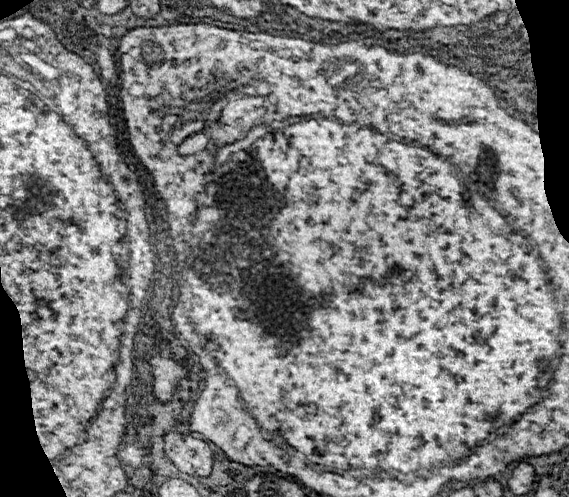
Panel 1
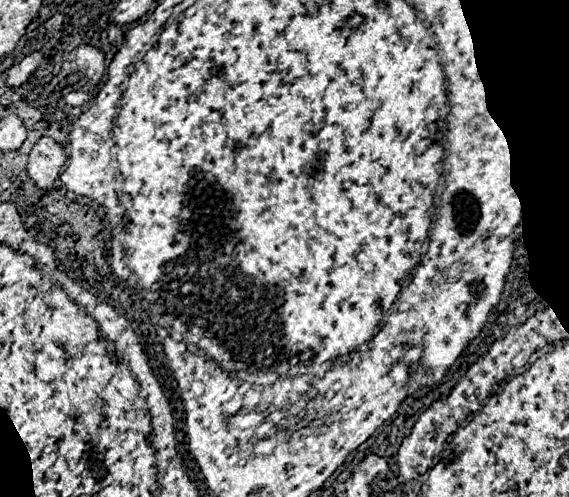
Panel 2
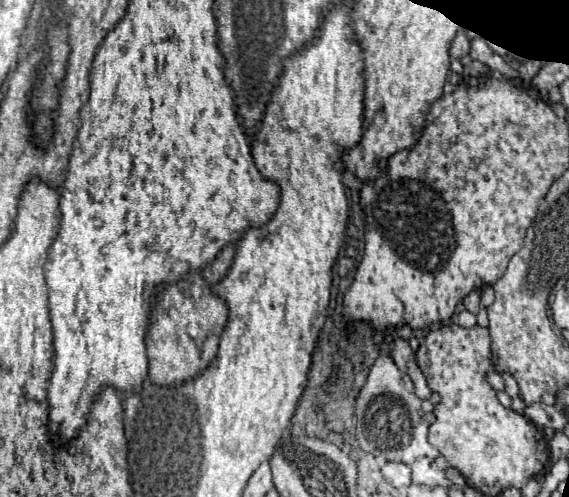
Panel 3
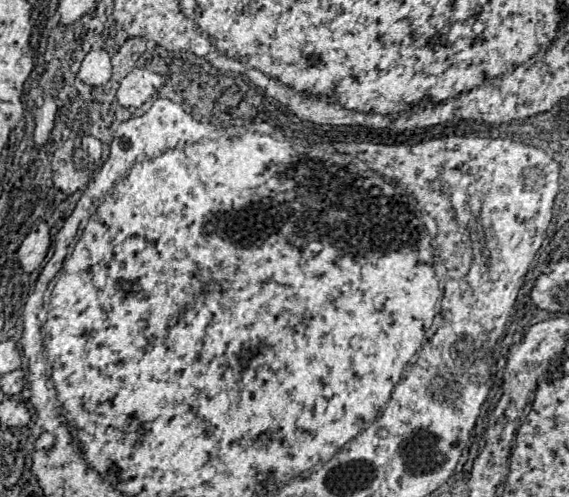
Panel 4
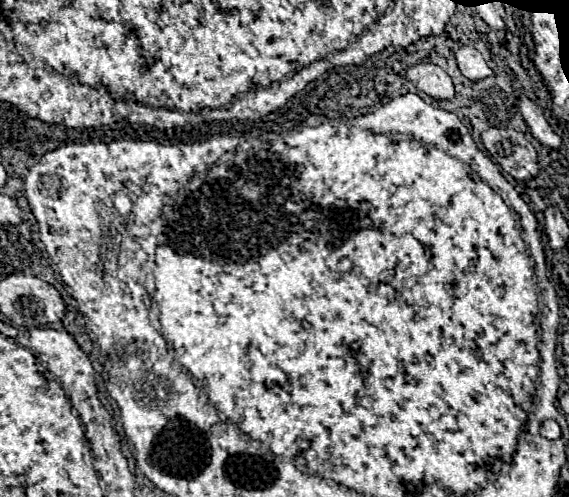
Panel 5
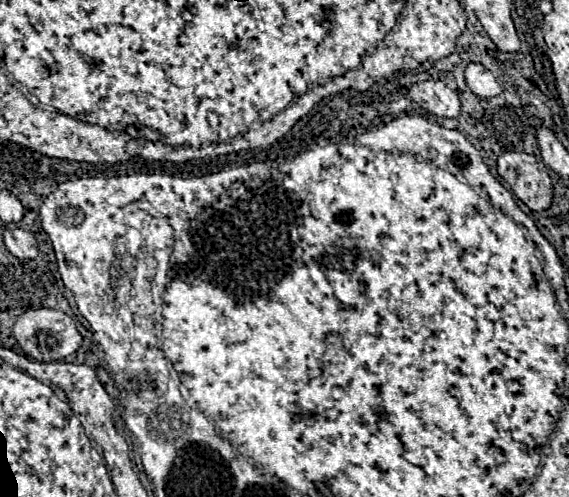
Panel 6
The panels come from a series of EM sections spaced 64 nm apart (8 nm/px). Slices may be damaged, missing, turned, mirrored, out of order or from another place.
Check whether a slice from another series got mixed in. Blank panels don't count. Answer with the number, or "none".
3

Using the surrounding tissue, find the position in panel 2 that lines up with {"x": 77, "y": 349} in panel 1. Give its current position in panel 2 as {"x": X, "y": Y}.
{"x": 18, "y": 308}

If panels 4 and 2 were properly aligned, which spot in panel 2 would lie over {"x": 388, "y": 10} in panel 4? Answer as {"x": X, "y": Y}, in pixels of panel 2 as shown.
{"x": 53, "y": 443}

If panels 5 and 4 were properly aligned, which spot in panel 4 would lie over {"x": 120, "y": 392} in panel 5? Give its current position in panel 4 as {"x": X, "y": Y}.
{"x": 479, "y": 391}

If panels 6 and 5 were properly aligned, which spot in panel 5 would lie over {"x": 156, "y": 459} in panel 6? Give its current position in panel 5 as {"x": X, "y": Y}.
{"x": 137, "y": 427}

